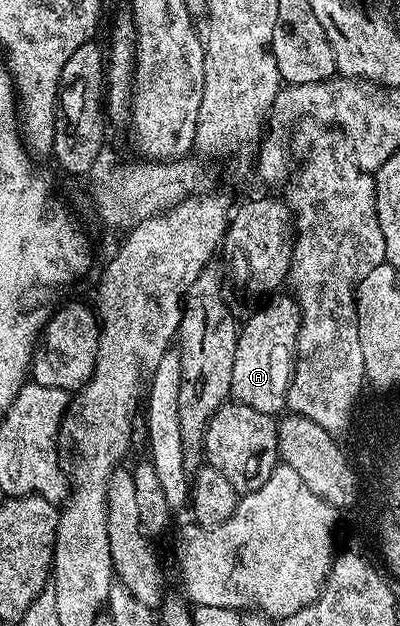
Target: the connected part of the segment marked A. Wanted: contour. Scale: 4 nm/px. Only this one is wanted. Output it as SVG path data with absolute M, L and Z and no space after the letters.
M273 293L268 301L271 303L254 313L237 333L231 397L258 412L276 416L287 405L288 388L295 370L301 312L295 297L289 293Z

